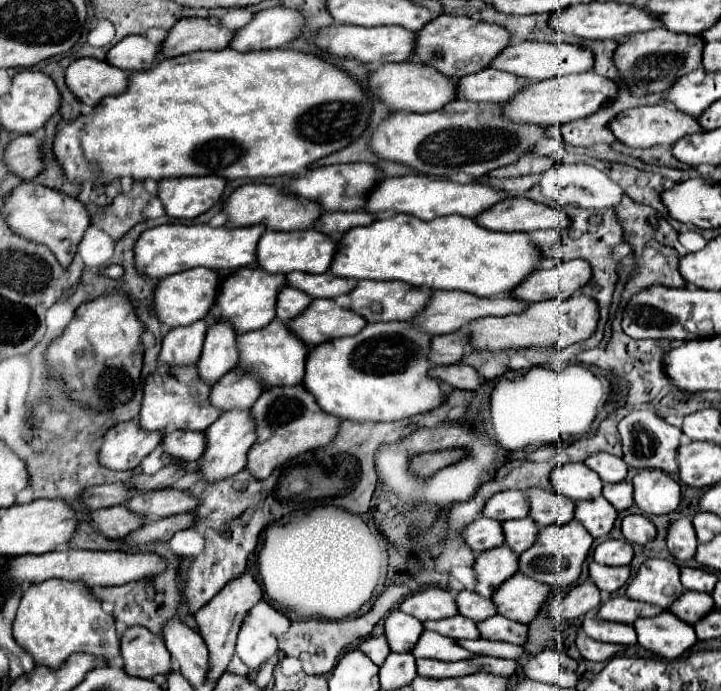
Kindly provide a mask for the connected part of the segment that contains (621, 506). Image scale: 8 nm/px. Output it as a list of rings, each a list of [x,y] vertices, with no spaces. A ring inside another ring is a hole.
[[[620,482],[620,484],[604,484],[604,498],[616,508],[616,510],[628,510],[634,504],[632,498],[632,484]]]

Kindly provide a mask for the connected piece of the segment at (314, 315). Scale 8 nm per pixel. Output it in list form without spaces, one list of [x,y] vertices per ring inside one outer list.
[[[326,298],[312,300],[304,314],[288,322],[292,332],[308,346],[318,346],[320,342],[358,334],[366,324],[368,322],[364,322],[360,314],[352,314],[352,310],[342,308],[334,300]]]

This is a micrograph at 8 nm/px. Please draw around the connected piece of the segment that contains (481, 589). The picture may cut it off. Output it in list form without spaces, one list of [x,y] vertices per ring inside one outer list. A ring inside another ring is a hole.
[[[506,544],[482,552],[474,564],[478,574],[478,584],[474,590],[484,598],[492,598],[496,588],[518,572],[518,564],[518,554],[514,554]]]

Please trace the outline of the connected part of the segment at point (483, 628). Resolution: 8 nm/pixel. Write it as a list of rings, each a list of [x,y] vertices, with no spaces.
[[[500,614],[482,620],[478,624],[480,634],[488,640],[504,640],[504,642],[512,642],[512,644],[524,644],[528,638],[528,626],[512,622]]]

